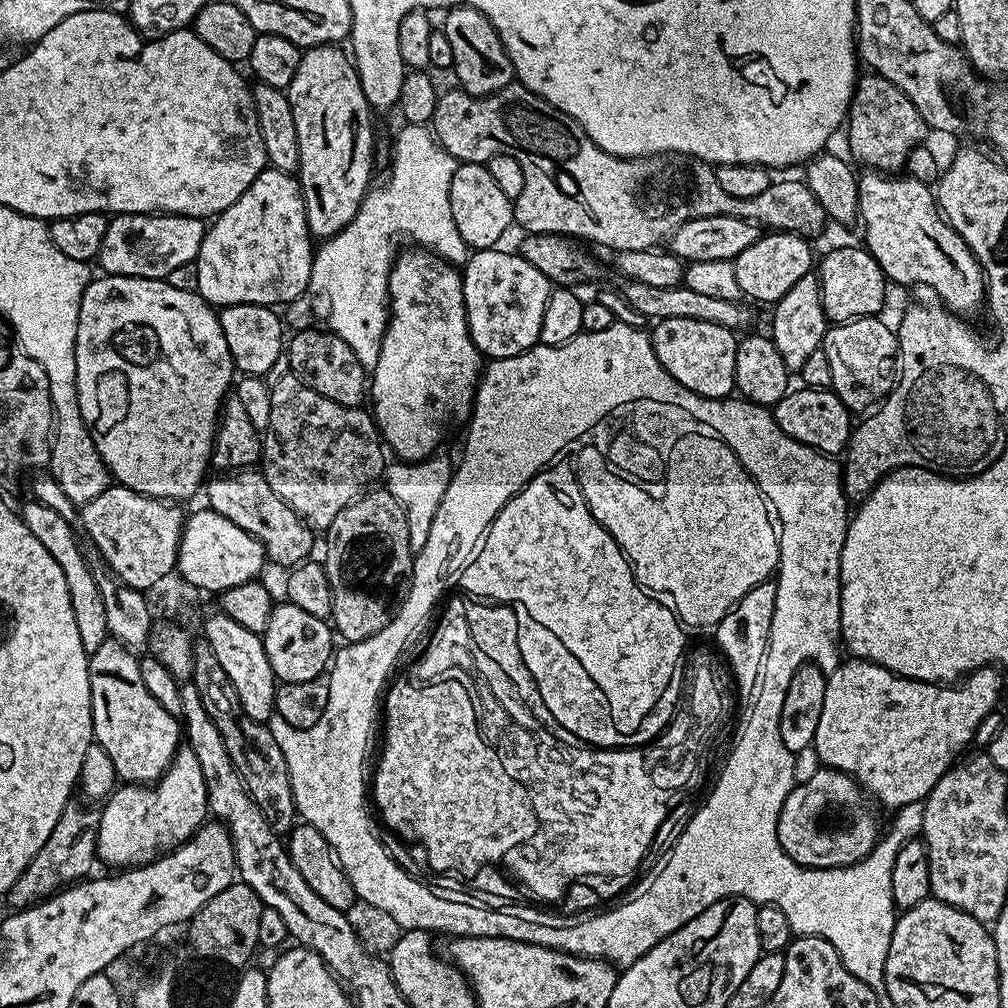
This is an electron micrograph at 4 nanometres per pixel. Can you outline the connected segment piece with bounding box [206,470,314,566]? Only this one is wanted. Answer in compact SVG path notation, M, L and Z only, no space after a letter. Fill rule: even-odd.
M236 470L231 474L217 476L220 476L217 480L209 479L206 484L206 492L208 488L207 507L213 512L222 514L222 518L230 518L230 522L234 522L234 526L242 526L242 530L246 530L246 534L250 534L258 542L262 542L264 555L271 563L273 560L276 564L295 566L304 563L313 555L313 529L289 504L282 502L282 498L278 498L278 494L274 494L274 490L270 490L270 482L266 482L263 472L259 470Z

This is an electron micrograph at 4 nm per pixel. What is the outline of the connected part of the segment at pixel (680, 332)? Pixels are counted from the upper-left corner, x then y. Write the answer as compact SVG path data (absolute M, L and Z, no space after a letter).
M666 318L651 329L650 335L658 362L662 362L664 369L682 386L711 400L733 395L736 386L734 358L738 343L733 329L714 322L698 322L698 318Z

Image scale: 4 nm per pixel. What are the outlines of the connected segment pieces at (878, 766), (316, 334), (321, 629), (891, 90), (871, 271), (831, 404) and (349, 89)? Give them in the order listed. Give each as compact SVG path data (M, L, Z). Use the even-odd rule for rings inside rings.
M863 658L845 659L840 667L827 673L826 698L822 702L822 718L818 721L818 734L816 735L814 753L816 752L821 765L836 768L839 772L848 773L869 797L875 798L877 796L888 808L904 808L907 804L916 803L916 805L919 805L921 801L928 797L930 790L934 790L938 778L942 778L942 774L946 774L946 770L952 767L955 761L961 759L962 753L965 751L963 748L975 741L978 724L982 722L982 718L986 718L986 714L997 711L999 704L996 703L1000 700L1000 687L1004 684L1004 680L1000 675L1002 675L1002 672L999 667L989 666L974 670L959 682L953 683L951 686L945 686L943 683L928 684L925 680L907 680L904 676L897 676L889 668L883 668Z
M308 328L296 333L293 338L291 335L286 346L286 364L287 360L290 366L289 371L298 377L304 385L312 390L318 391L318 394L322 394L323 397L338 402L347 408L359 407L365 401L368 392L367 371L362 364L358 362L358 358L355 357L350 346L346 345L346 342L342 341L342 338L338 338L331 330L324 328L322 328L322 330L314 330Z
M287 602L277 603L270 614L270 622L262 633L266 658L274 670L277 681L310 682L310 678L321 675L329 667L334 656L334 632L328 620L314 618L306 610Z
M875 74L867 75L857 79L852 101L848 104L846 129L851 159L857 165L865 164L865 169L896 174L907 165L909 154L927 141L924 139L930 135L930 129L922 114L914 110L914 102L910 102L894 82Z
M859 247L832 248L821 260L819 257L820 297L826 318L832 324L845 324L863 316L880 316L883 313L886 277L867 247Z
M803 386L797 388L797 392L796 389L788 391L772 408L777 429L790 438L823 452L825 456L839 457L847 449L848 441L852 439L854 420L848 407L831 390Z
M319 44L316 48L307 49L298 62L298 74L294 74L294 82L290 82L286 89L294 114L294 130L298 130L298 183L304 199L304 213L308 219L308 231L316 238L338 234L352 221L358 214L361 202L368 195L368 179L372 176L373 113L362 94L356 65L349 53L342 49L335 44Z

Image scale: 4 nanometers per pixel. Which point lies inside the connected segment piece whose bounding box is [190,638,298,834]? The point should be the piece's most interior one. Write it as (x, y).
(250, 742)

